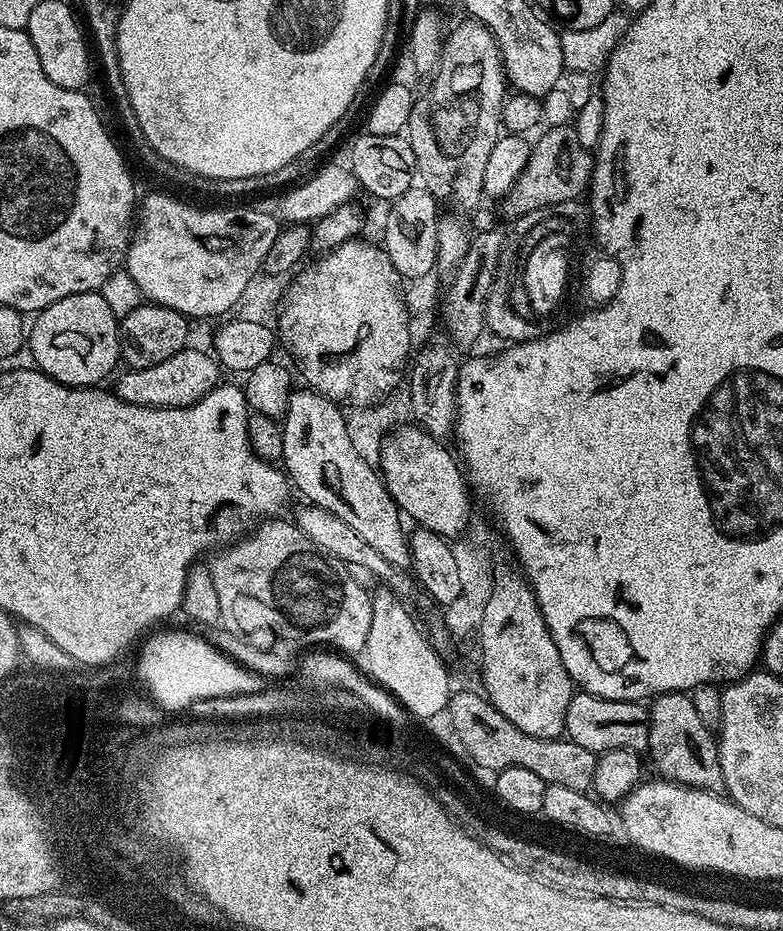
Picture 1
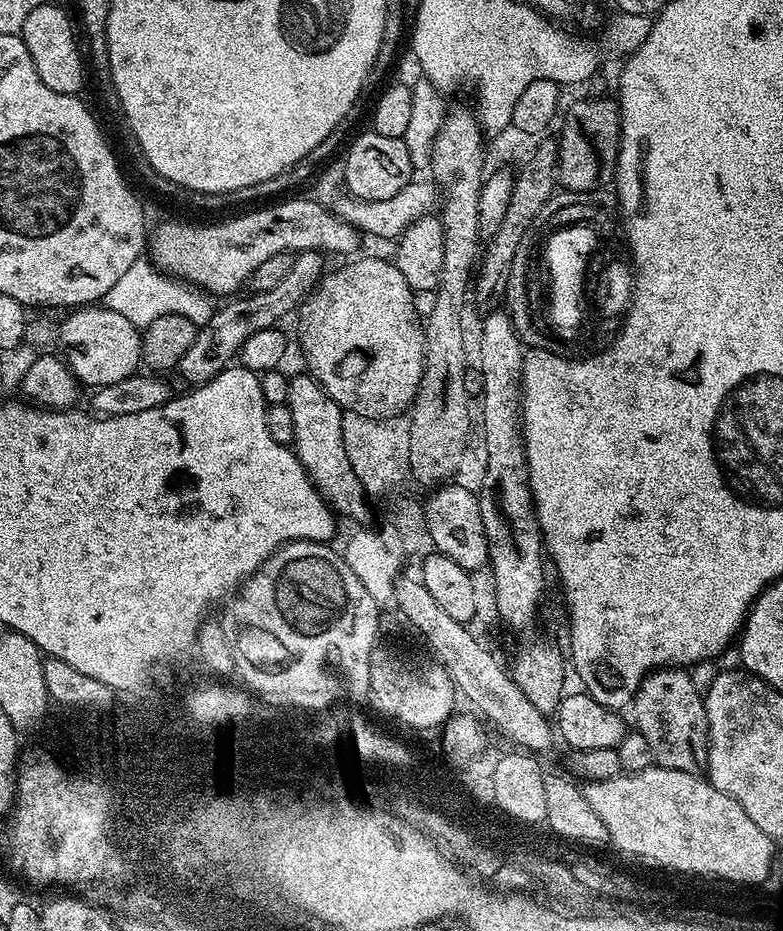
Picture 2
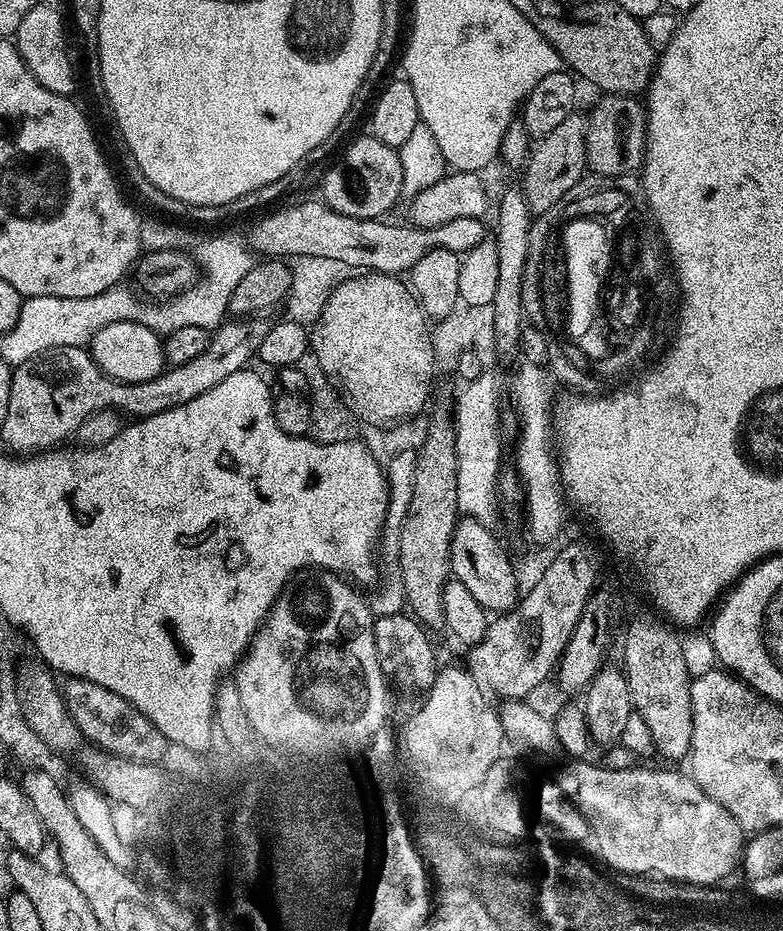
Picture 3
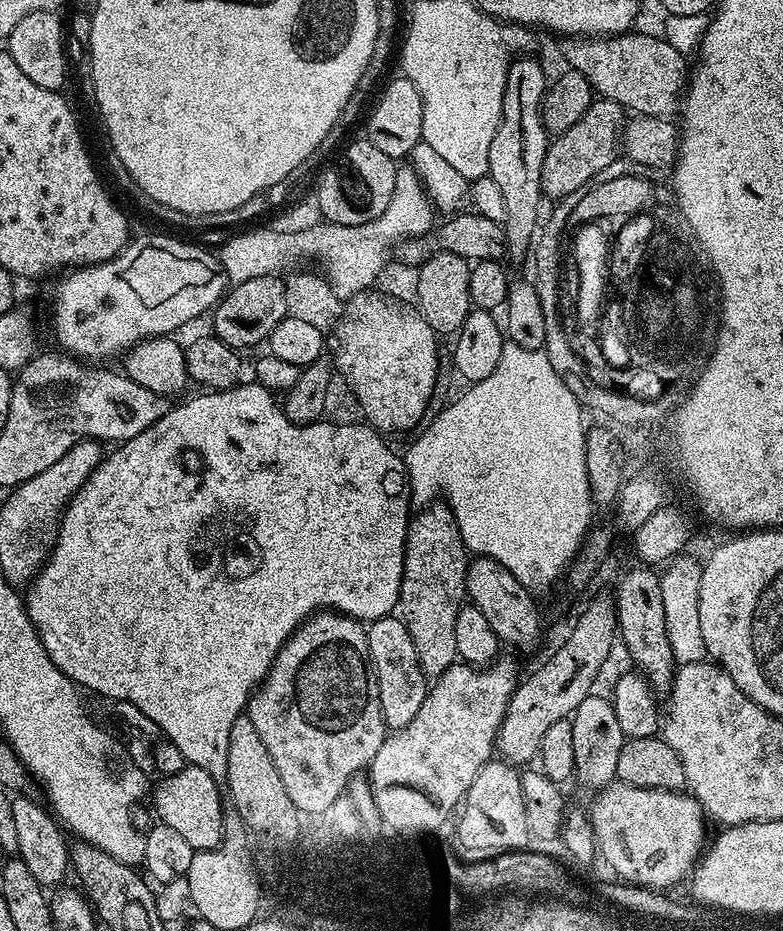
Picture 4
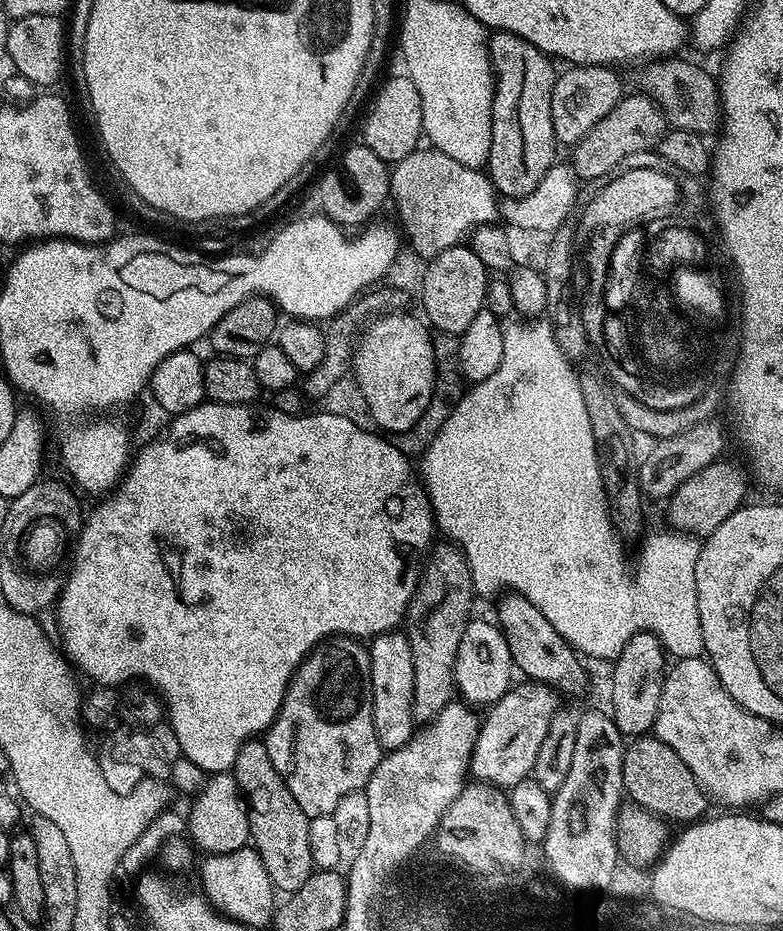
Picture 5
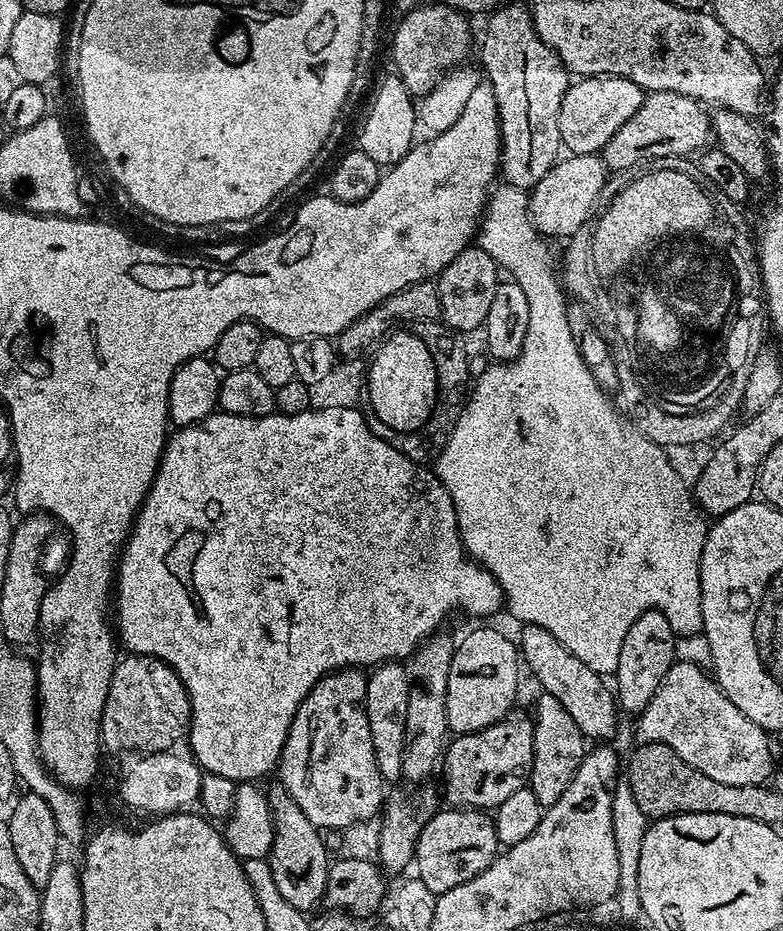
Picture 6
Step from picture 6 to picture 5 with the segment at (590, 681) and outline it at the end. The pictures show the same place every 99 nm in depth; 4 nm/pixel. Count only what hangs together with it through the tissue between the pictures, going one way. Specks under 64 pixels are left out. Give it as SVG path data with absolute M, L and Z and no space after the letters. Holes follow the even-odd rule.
M508 592L499 597L500 609L497 610L495 619L504 630L504 637L510 646L512 663L515 671L521 677L537 684L548 684L555 688L561 697L580 696L588 688L588 672L584 669L585 661L581 659L575 648L546 622L546 617L534 602L522 598L516 592Z

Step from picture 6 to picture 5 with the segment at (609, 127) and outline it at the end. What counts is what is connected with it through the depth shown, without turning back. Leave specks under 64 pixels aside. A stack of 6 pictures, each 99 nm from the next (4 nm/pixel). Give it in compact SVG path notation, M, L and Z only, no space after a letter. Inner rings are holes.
M578 64L565 69L565 72L561 71L557 75L556 85L552 91L550 118L554 122L557 141L561 145L575 146L580 143L583 136L590 134L590 130L594 130L594 126L598 126L598 122L602 122L602 118L606 118L606 114L610 114L610 110L614 110L614 106L622 98L622 91L620 92L620 80L612 73L615 71L611 67L602 64Z

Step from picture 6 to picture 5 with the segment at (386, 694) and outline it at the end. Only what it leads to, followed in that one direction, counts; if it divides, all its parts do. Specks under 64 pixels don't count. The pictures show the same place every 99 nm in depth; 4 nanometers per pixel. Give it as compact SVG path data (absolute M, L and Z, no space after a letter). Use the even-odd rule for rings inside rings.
M400 630L373 637L368 646L371 654L371 690L375 733L385 751L400 749L416 732L413 714L414 662L407 635Z

